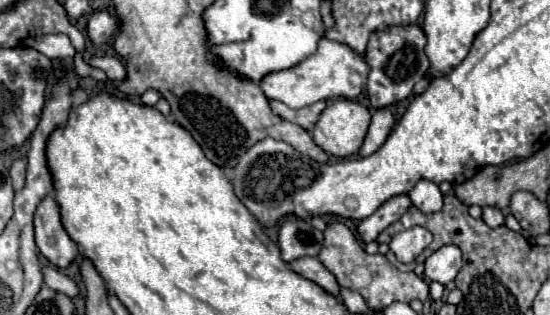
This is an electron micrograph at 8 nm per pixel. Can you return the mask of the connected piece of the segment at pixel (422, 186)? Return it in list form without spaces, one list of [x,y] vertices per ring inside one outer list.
[[[419,180],[415,188],[409,192],[409,198],[413,206],[417,206],[425,214],[433,214],[443,208],[443,194],[439,186],[431,180]]]

